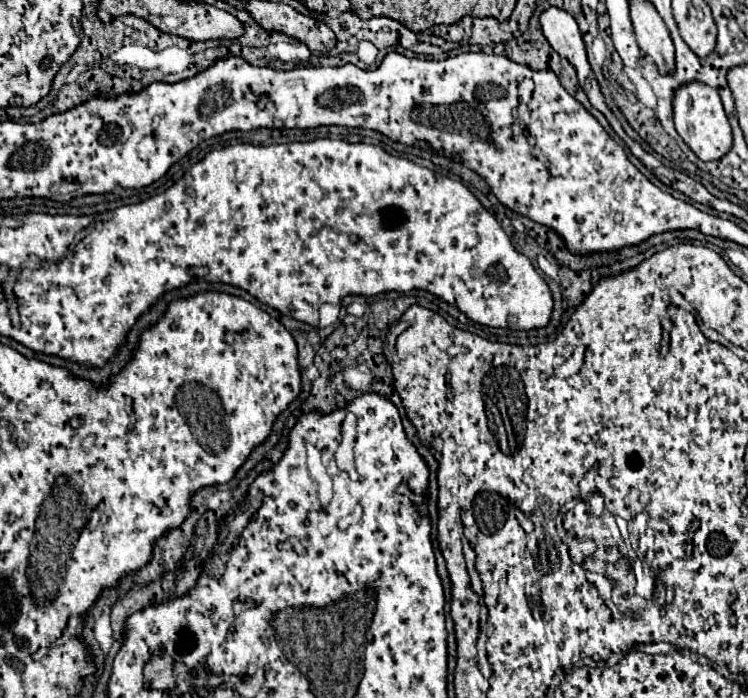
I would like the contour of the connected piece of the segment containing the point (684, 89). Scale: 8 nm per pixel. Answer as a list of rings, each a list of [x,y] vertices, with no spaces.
[[[702,81],[682,83],[674,91],[674,125],[678,135],[702,161],[716,161],[722,155],[726,155],[732,147],[732,129],[722,109],[720,95],[714,87]]]

